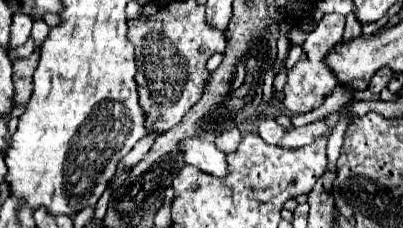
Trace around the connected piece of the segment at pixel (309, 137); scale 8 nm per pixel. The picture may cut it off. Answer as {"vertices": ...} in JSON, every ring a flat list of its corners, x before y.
{"vertices":[[337,111,337,113,331,113,331,115,327,117,327,121,319,119,319,121,315,121,315,123,305,125,305,127,297,127,297,129,287,131,287,133,283,135,283,139,277,143,277,147,281,147,281,149,301,149,301,147,305,147,305,145,311,145,319,135,329,133,329,131,337,125,339,115,341,115,341,113]]}

